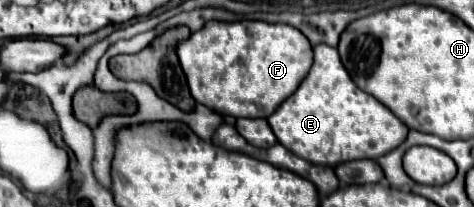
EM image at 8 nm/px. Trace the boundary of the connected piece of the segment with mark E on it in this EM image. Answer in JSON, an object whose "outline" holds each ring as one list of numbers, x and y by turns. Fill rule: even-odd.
{"outline":[[315,45,313,53,313,67,299,89,267,119,277,141,285,145,285,149,305,161,335,167,337,163,353,159,377,159,405,141,409,127,351,81,335,47]]}

